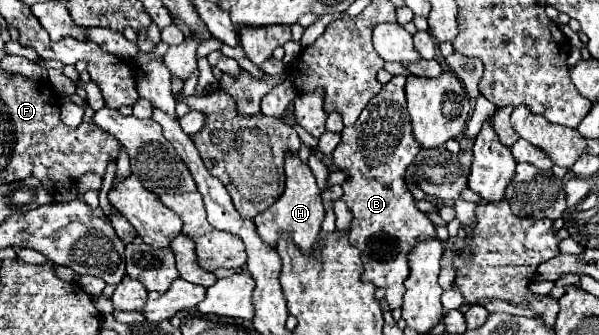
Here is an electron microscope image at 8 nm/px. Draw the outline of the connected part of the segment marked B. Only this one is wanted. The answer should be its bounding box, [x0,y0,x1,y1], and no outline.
[332,76,438,310]

